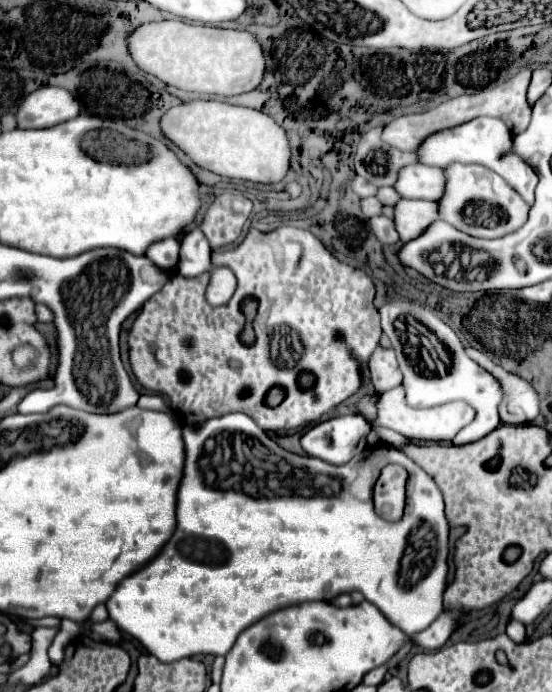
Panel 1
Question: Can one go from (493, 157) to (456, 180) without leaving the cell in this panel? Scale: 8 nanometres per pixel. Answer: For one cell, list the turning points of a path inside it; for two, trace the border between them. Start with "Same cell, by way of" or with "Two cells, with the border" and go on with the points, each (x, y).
Two cells, with the border (444, 168), (456, 162), (484, 165), (503, 177), (532, 206)

